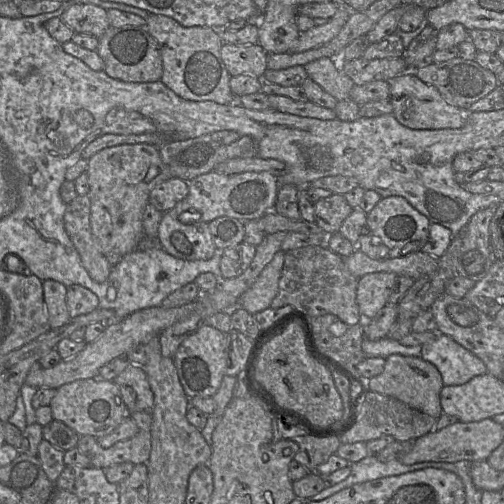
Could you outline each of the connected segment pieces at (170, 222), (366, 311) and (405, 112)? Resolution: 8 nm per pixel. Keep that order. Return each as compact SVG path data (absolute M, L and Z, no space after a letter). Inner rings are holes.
M164 213L158 228L157 241L172 256L187 260L208 260L217 250L208 224L199 220L194 223L180 222Z
M374 272L358 279L356 301L361 314L360 322L373 318L387 305L397 277L392 272Z
M413 71L398 75L391 79L390 101L393 106L393 115L397 121L410 129L455 129L465 125L466 120L460 109L447 101L433 85L421 81Z

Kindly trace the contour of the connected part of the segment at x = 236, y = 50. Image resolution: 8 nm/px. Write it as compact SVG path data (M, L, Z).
M224 43L220 54L231 76L250 74L262 78L267 70L268 53L258 43L246 46Z

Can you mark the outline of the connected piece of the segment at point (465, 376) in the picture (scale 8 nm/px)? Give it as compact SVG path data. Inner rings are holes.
M437 334L431 342L423 344L421 358L437 367L444 386L462 385L475 376L487 373L487 368L480 358L445 334Z

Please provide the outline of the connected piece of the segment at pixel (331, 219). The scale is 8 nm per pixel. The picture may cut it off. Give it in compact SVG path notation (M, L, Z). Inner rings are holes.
M332 194L314 203L315 223L328 235L339 232L353 208L343 195Z

